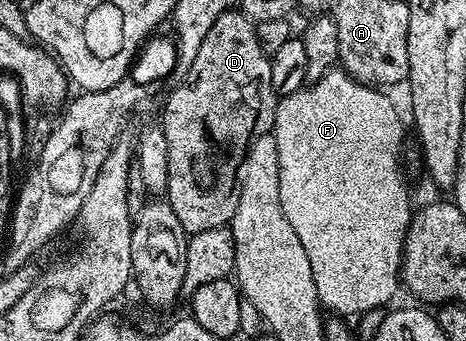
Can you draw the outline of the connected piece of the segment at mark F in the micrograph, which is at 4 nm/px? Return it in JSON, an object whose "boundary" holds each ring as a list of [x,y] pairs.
{"boundary":[[[334,70],[334,71],[331,71],[331,72],[328,72],[328,74],[326,74],[326,76],[324,76],[324,77],[323,77],[323,78],[319,78],[319,79],[318,79],[318,80],[315,80],[315,81],[312,81],[312,83],[310,83],[310,84],[309,84],[309,85],[308,85],[308,86],[306,86],[306,87],[303,87],[303,88],[301,88],[301,89],[299,89],[299,90],[298,90],[298,91],[297,91],[297,92],[293,92],[293,93],[292,93],[292,94],[290,94],[290,96],[282,96],[282,97],[280,97],[280,99],[278,99],[278,102],[277,102],[277,121],[276,121],[276,122],[274,122],[274,124],[273,124],[273,131],[272,131],[272,133],[271,133],[271,134],[272,134],[272,135],[273,135],[273,136],[274,136],[274,137],[275,137],[275,138],[276,138],[276,140],[277,140],[277,149],[278,149],[278,150],[279,150],[279,202],[280,202],[280,203],[281,203],[281,209],[282,209],[282,210],[283,210],[283,214],[284,214],[284,215],[285,215],[285,217],[286,217],[286,218],[287,218],[287,222],[291,222],[291,230],[295,230],[295,234],[296,234],[296,235],[297,235],[297,237],[299,237],[299,242],[303,242],[303,251],[305,251],[305,253],[307,253],[307,262],[311,262],[311,274],[315,274],[315,290],[316,290],[316,291],[317,291],[317,296],[318,296],[318,297],[319,297],[319,298],[320,298],[320,299],[321,299],[321,302],[322,302],[322,305],[324,305],[324,307],[325,307],[325,308],[326,308],[326,309],[328,309],[328,311],[329,311],[329,312],[330,312],[330,313],[333,313],[333,314],[336,314],[336,315],[338,315],[338,316],[340,316],[340,317],[342,317],[342,318],[350,318],[350,317],[349,317],[349,316],[353,316],[353,318],[357,318],[357,317],[360,317],[360,316],[361,316],[361,314],[362,314],[362,313],[364,313],[364,312],[367,312],[367,311],[371,311],[371,310],[373,310],[373,309],[375,309],[375,308],[385,308],[385,307],[386,307],[386,305],[388,305],[388,303],[387,303],[387,302],[388,302],[388,300],[389,300],[389,299],[391,299],[391,298],[392,298],[392,296],[393,296],[393,295],[395,295],[395,294],[396,294],[396,292],[397,292],[397,284],[398,284],[398,288],[399,288],[399,281],[400,281],[400,280],[401,280],[401,279],[402,279],[402,276],[403,276],[403,263],[402,263],[402,264],[401,264],[401,251],[403,251],[403,250],[404,250],[404,248],[405,248],[405,230],[406,230],[406,229],[407,229],[407,228],[408,228],[408,226],[409,226],[409,192],[408,192],[408,190],[407,190],[407,189],[405,189],[405,180],[404,180],[404,178],[403,178],[403,177],[401,177],[401,139],[403,139],[403,138],[404,138],[404,136],[405,136],[405,128],[404,128],[404,126],[403,126],[403,125],[401,125],[401,116],[400,116],[400,114],[399,114],[399,113],[397,113],[397,108],[396,108],[396,106],[395,106],[395,105],[393,105],[393,100],[392,100],[392,98],[391,98],[391,97],[389,97],[389,96],[384,96],[384,94],[383,94],[383,93],[381,93],[381,92],[384,92],[384,91],[381,91],[381,90],[378,90],[378,89],[377,89],[377,88],[376,88],[376,87],[373,87],[373,86],[370,86],[370,85],[368,85],[368,84],[360,84],[360,83],[359,83],[359,81],[358,81],[358,80],[355,80],[355,79],[353,79],[353,77],[352,77],[352,76],[349,76],[349,75],[348,75],[348,74],[346,74],[346,73],[345,73],[345,72],[344,72],[344,71],[343,71],[343,70]]]}

